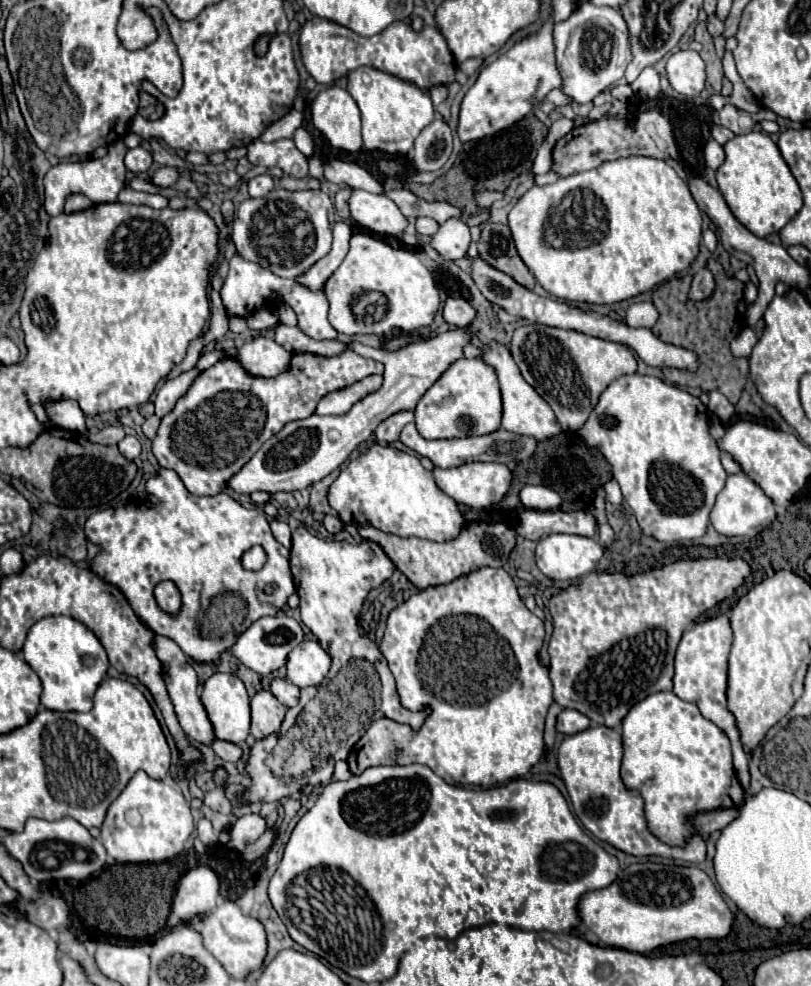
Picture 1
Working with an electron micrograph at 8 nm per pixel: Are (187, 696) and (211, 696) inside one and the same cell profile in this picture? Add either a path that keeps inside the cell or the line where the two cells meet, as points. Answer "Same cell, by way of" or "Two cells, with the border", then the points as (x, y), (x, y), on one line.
Two cells, with the border (201, 686), (201, 690), (199, 690), (200, 699), (213, 725), (215, 737)

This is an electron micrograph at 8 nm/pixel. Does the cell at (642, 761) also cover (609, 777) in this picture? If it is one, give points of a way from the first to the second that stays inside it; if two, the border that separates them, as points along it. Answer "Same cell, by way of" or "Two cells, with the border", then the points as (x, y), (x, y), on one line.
Two cells, with the border (620, 732), (623, 745), (623, 757), (620, 767), (621, 780), (627, 790), (636, 791), (636, 793), (641, 795), (647, 828), (655, 838), (661, 841)

